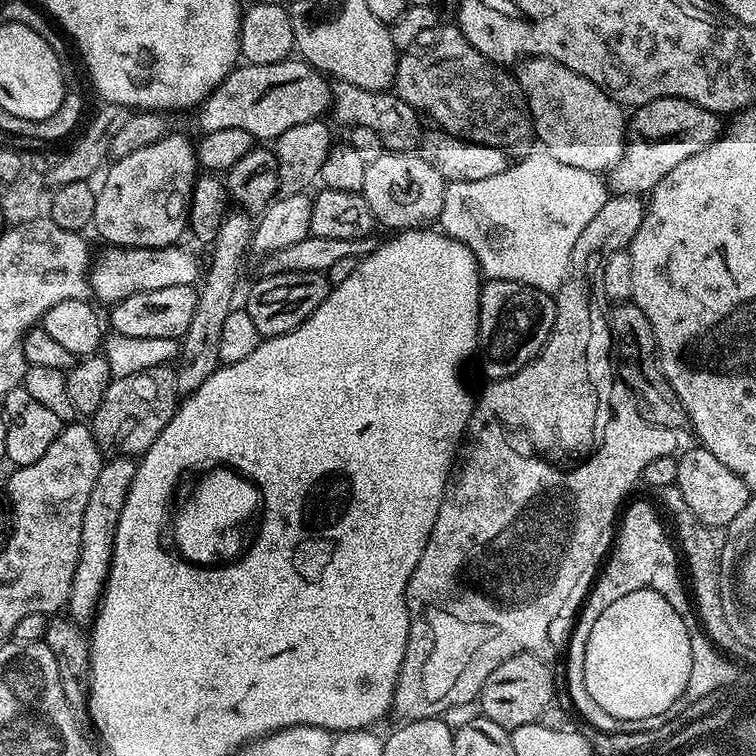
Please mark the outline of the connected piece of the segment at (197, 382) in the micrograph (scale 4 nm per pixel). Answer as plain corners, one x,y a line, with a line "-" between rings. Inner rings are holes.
232,210
221,219
218,234
210,245
212,256
206,264
194,306
194,318
190,318
190,326
186,326
186,334
179,341
178,355
174,361
176,381
181,394
198,390
210,374
221,367
218,358
218,345
222,326
226,323
226,314
234,310
232,295
236,292
238,274
242,266
242,258
249,251
252,243
253,219
242,210

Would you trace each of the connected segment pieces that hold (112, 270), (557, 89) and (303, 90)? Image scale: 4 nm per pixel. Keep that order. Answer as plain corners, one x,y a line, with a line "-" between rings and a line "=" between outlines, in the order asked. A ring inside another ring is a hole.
179,243
161,248
122,248
104,246
88,270
88,287
93,297
97,296
105,306
111,306
130,298
135,292
163,290
165,286
195,285
202,276
202,260
192,252
180,248
=
541,56
525,59
515,69
514,75
522,86
528,109
532,115
535,139
537,141
540,139
544,143
541,144
543,151
558,158
558,162
566,162
566,166
578,166
578,170
607,174
618,166
618,162
624,156
626,112
617,100
611,100
606,92
594,86
594,82
590,82
590,78
582,74
574,74
574,70
=
289,58
269,64
241,63
199,105
200,124
205,133
223,129
246,130
256,142
274,142
290,126
302,126
302,122
319,120
332,106
332,90
325,73
319,72
302,58

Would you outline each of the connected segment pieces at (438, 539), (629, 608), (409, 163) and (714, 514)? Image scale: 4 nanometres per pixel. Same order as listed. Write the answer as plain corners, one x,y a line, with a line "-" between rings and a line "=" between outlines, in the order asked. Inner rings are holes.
609,195
606,206
602,206
602,210
598,210
598,214
594,214
593,220
586,225
586,230
582,230
582,235
578,237
574,251
570,254
568,276
554,296
556,317
552,333
545,342
544,349
536,355
535,360
531,360
527,366
512,376
485,383
484,393
481,396
479,393
475,397
472,416
468,419
468,431
464,433
464,439
458,449
459,459
453,463
452,472
448,475
448,485
442,494
442,502
438,506
438,518
434,518
434,530
406,586
410,634
406,642
406,654
402,658
402,666
396,679
396,689
392,695
392,712
400,715
401,721
425,720
431,716
440,718
452,706
477,699
486,678
490,678
490,674
494,674
494,670
498,670
498,666
502,666
506,658
514,658
518,654
528,652
542,661
552,662
556,656
556,648
552,645
550,634
552,623
559,616
575,617
584,601
588,599
588,591
592,589
598,569
603,565
614,543
622,505
629,499
628,491
636,483
638,485
641,483
646,470
646,462
654,462
654,458
671,456
677,451
677,433
671,428
656,428
649,424
641,416
628,387
620,383
611,371
608,371
609,373
596,372
593,376
584,372
584,352
609,351
612,343
612,335
608,332
608,312
606,307
604,308
606,297
602,286
602,270
610,254
627,249
631,244
634,234
638,234
638,226
642,226
645,211
646,204
641,197
-
591,380
596,383
593,388
588,385
=
639,588
618,598
618,602
610,602
610,606
598,614
598,622
594,622
590,638
586,638
586,690
590,690
590,698
594,698
606,714
619,720
641,720
650,715
669,713
686,690
690,660
690,634
678,610
674,610
662,594
649,588
=
386,150
381,156
374,158
374,162
368,164
362,195
366,198
366,202
370,202
370,210
381,229
428,228
435,225
442,214
442,198
446,198
445,183
442,174
438,174
438,170
434,170
434,166
430,166
430,162
426,162
415,151
390,152
=
695,446
689,452
681,451
678,456
678,478
674,485
675,491
680,491
683,507
689,508
706,526
726,529
742,507
749,500
750,493
746,482
730,466
722,466
710,450

